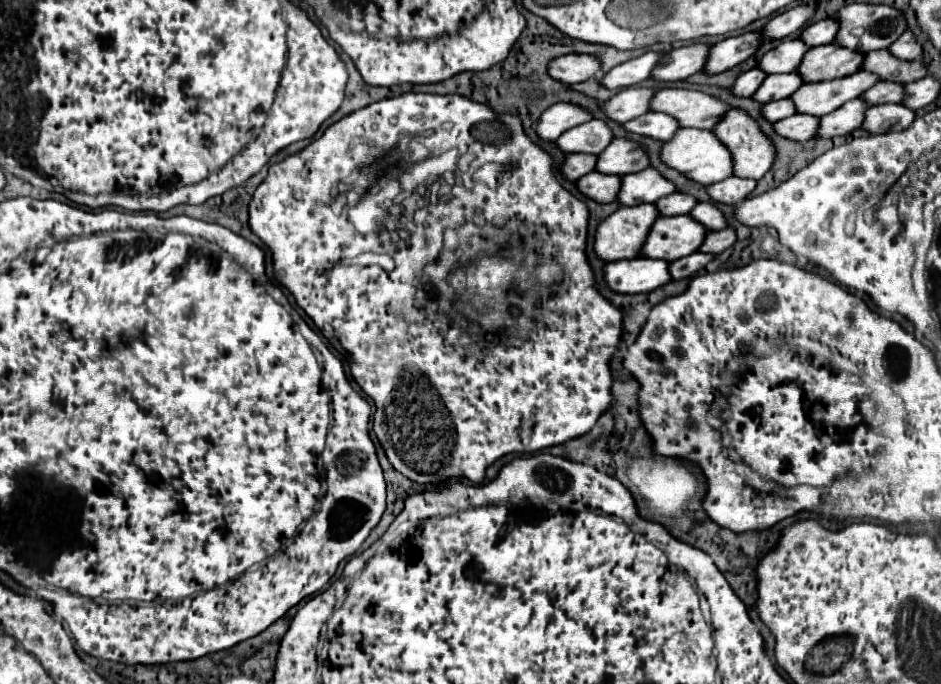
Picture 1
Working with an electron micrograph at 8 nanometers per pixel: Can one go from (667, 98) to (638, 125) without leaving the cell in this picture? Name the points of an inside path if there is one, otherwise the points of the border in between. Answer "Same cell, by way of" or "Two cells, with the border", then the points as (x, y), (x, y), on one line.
Two cells, with the border (651, 110), (672, 114), (678, 120), (678, 123), (680, 123), (681, 128)

